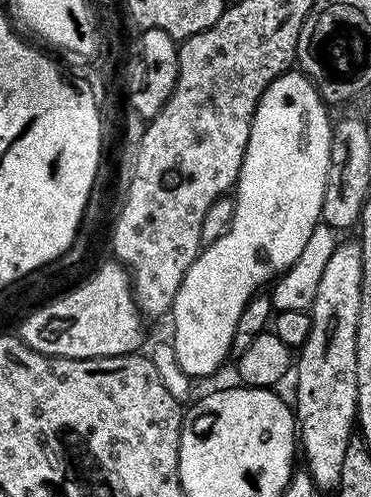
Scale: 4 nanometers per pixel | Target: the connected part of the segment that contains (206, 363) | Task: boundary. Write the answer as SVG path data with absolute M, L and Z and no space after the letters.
M301 71L281 73L258 100L238 183L232 193L234 214L230 229L199 252L192 267L188 267L174 300L172 344L180 367L184 367L192 379L210 377L228 361L232 335L236 335L236 323L240 323L246 304L261 290L258 289L261 285L269 286L296 263L304 243L308 243L308 235L320 224L326 180L332 171L332 120L326 109L327 102L323 101L318 88Z

